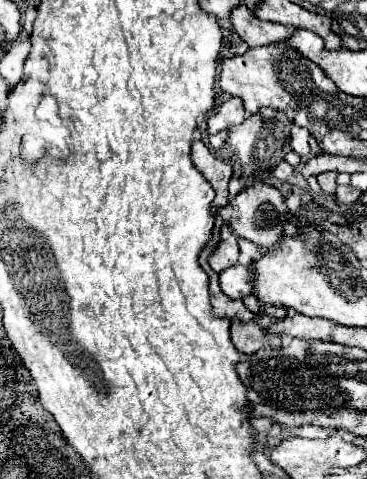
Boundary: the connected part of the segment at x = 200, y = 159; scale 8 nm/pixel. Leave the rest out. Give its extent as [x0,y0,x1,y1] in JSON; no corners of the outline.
[192,141,232,209]

